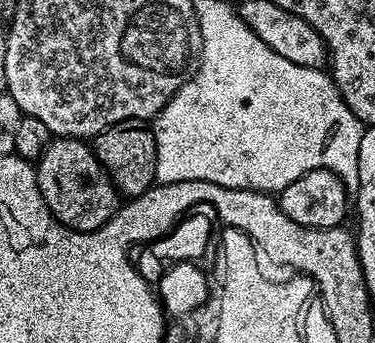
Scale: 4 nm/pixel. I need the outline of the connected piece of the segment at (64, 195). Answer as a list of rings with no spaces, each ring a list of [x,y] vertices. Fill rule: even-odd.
[[[55,137],[60,144],[60,204],[59,219],[72,224],[77,231],[96,231],[122,206],[121,193],[115,185],[108,183],[104,167],[95,151],[83,139],[77,137]],[[104,175],[104,178],[102,176]],[[76,221],[78,222],[76,222]]]

